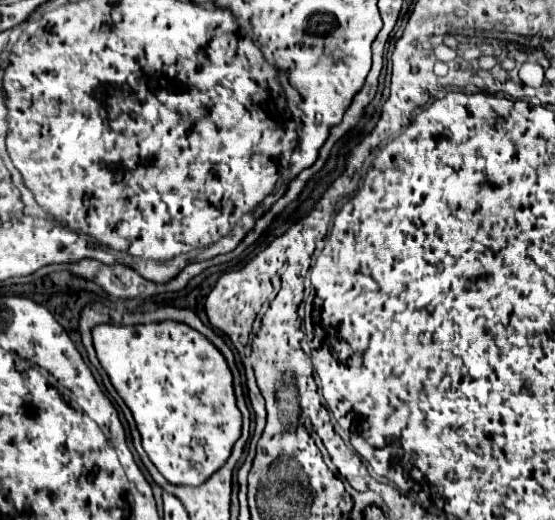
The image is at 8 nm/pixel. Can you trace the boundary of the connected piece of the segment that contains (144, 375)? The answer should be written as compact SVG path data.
M158 322L158 324L142 324L142 326L110 326L110 324L96 326L92 330L92 338L94 338L94 348L98 354L98 360L100 360L102 368L106 370L106 374L110 376L110 382L116 388L116 392L122 396L126 406L132 410L136 426L142 434L142 446L144 446L148 458L152 460L152 464L158 468L158 472L172 484L182 484L182 486L204 484L226 462L234 442L240 438L240 428L242 428L242 418L240 418L240 410L236 408L236 398L234 398L234 388L232 388L232 374L230 374L230 368L228 368L224 356L202 334L198 334L196 330L192 330L190 326L180 324L180 322Z

